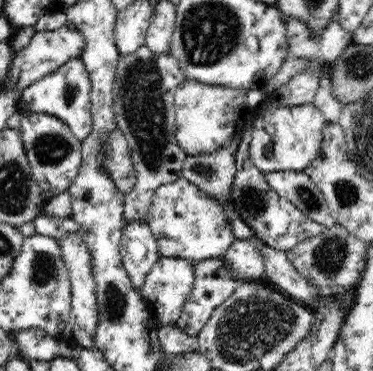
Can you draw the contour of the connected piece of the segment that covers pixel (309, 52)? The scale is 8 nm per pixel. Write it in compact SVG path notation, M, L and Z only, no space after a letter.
M336 17L324 27L318 40L311 38L311 31L305 22L295 18L286 20L285 33L291 57L322 59L329 65L333 65L353 43L352 34L341 27Z

